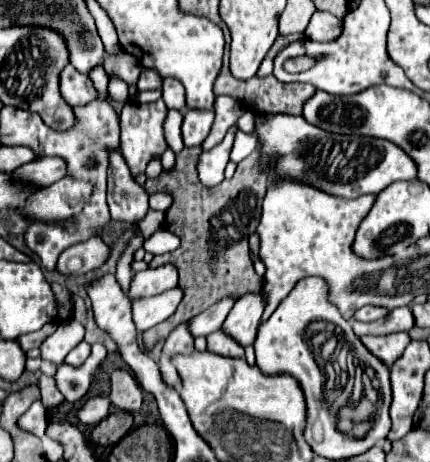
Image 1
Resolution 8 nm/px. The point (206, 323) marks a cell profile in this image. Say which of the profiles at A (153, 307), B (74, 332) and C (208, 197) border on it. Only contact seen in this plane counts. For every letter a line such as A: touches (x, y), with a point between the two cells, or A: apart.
A: apart
B: apart
C: touches (211, 305)

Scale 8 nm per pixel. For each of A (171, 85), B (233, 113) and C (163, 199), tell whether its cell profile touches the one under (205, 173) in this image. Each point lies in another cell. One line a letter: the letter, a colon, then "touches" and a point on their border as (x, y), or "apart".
A: apart
B: touches (222, 139)
C: apart

